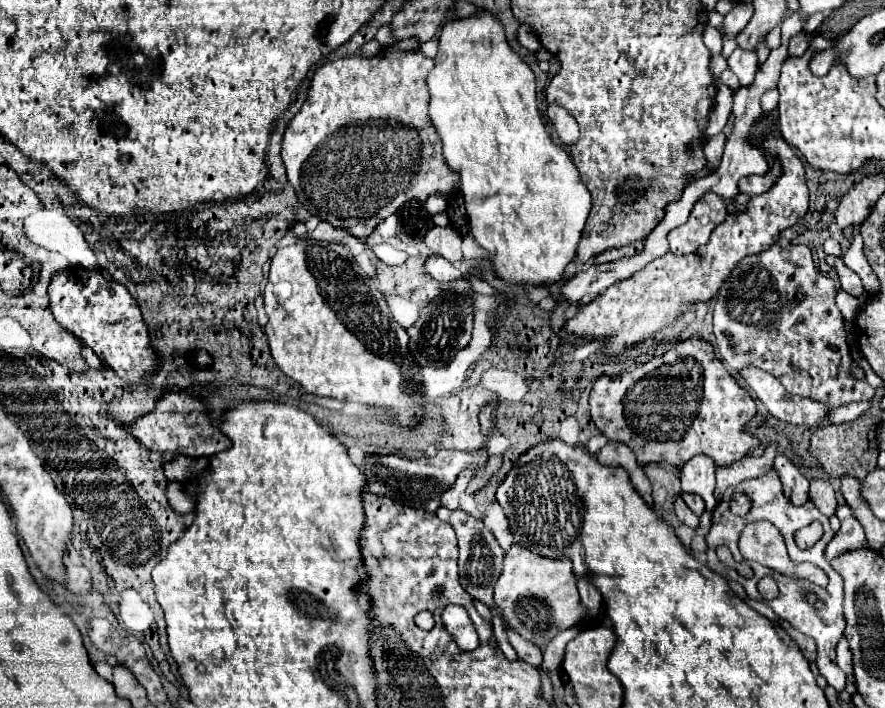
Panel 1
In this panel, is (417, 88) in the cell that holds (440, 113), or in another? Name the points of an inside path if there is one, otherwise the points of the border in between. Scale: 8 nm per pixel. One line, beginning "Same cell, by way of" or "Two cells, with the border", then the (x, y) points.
Two cells, with the border (435, 59), (435, 66), (427, 77), (430, 91), (429, 115), (431, 123), (434, 124), (435, 131), (441, 140), (444, 158), (449, 167), (452, 167)

